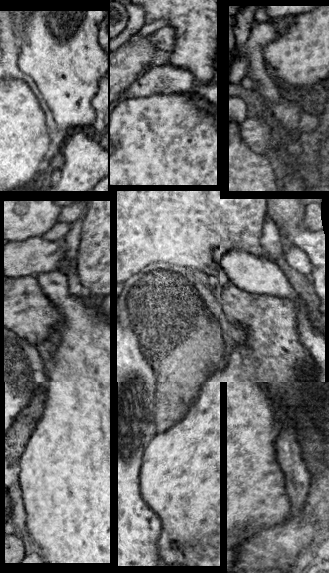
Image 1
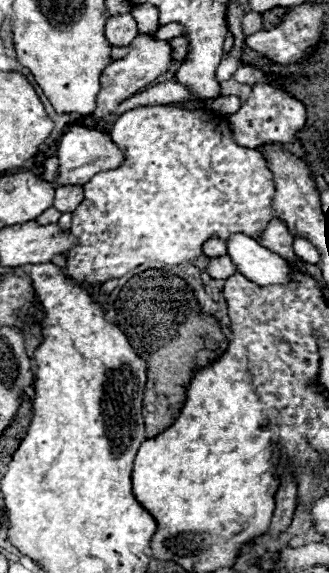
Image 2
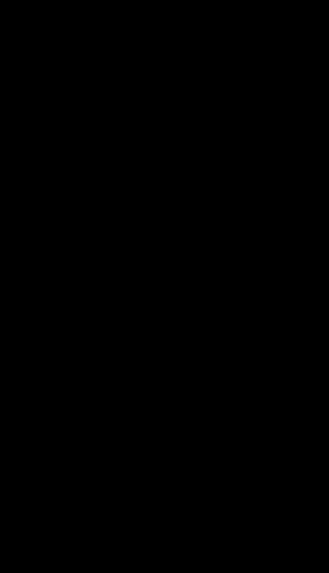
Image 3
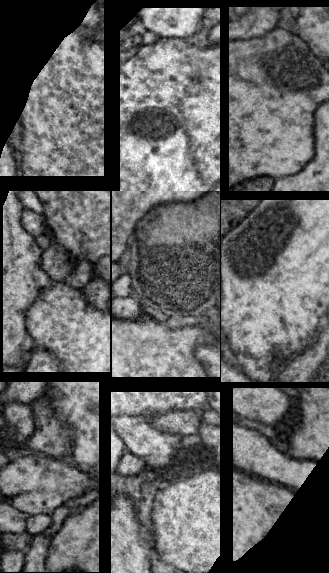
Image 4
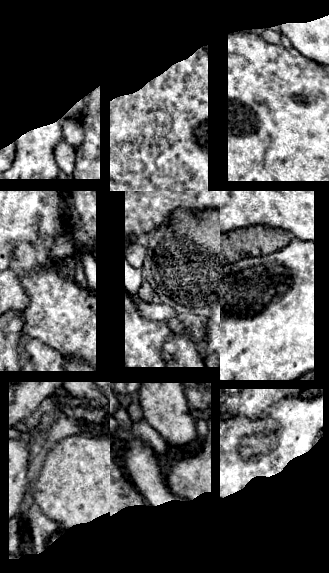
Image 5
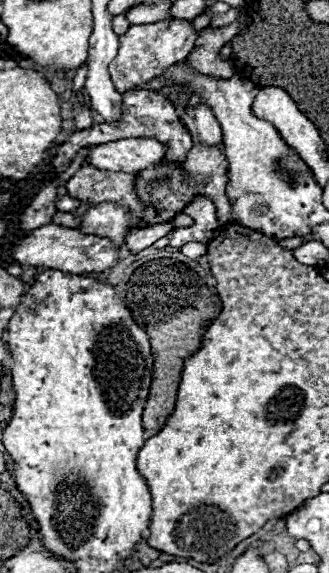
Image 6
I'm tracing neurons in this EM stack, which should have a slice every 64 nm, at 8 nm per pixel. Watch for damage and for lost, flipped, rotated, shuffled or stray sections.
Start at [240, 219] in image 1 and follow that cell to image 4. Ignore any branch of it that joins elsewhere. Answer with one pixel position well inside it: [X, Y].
[104, 353]

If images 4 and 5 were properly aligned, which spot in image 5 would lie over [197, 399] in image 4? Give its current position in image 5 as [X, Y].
[131, 392]

